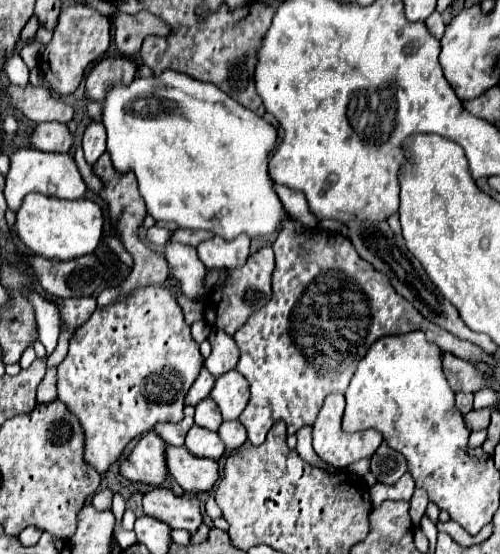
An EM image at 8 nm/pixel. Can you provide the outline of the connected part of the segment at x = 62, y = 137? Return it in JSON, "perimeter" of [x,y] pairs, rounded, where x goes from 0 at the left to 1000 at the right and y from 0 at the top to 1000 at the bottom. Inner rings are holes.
{"perimeter":[[[82,222],[74,226],[74,233],[66,236],[66,247],[62,247],[62,262],[70,269],[82,269],[82,273],[110,273],[110,276],[134,276],[146,262],[146,244],[138,240],[134,226],[126,222]]]}

